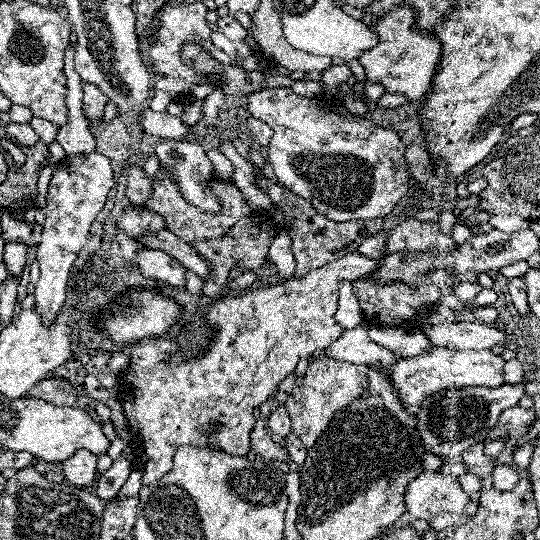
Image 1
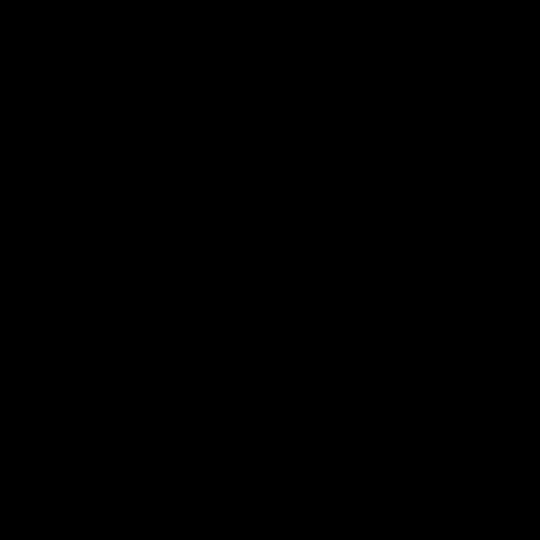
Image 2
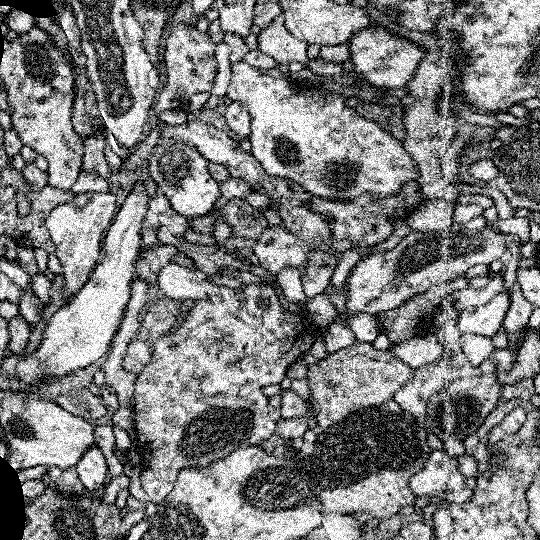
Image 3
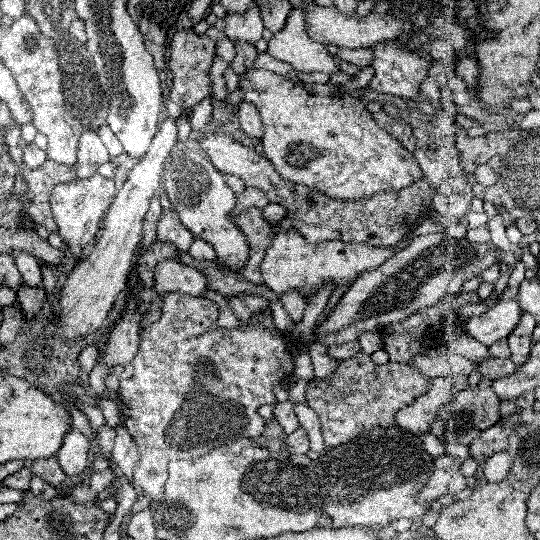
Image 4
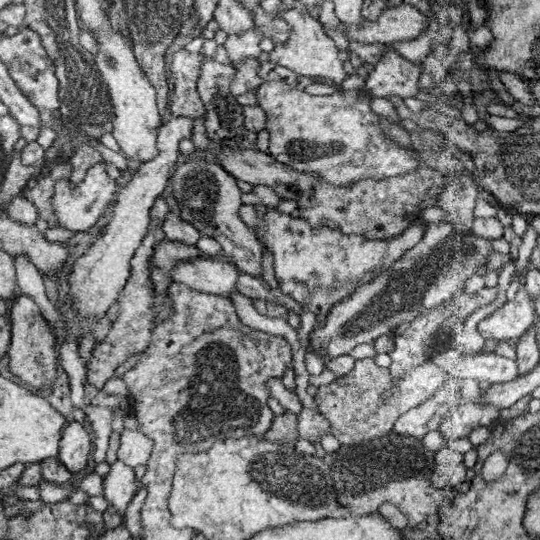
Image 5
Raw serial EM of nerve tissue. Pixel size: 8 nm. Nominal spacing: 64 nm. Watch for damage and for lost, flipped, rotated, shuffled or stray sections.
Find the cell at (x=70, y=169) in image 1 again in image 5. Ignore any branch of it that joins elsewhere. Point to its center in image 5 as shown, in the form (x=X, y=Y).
(x=80, y=207)

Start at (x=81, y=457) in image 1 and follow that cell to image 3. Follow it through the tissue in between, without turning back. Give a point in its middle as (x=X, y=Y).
(x=92, y=468)

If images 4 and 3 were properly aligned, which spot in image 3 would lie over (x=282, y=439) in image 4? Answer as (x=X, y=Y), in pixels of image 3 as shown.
(x=283, y=421)

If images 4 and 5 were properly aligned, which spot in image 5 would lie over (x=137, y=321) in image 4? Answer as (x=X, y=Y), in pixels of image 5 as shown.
(x=144, y=318)

